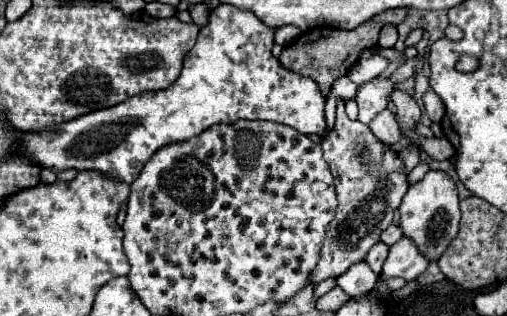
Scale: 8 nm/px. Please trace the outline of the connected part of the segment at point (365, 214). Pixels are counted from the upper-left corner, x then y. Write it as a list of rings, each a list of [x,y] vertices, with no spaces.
[[[338,104],[336,108],[336,122],[332,130],[326,130],[324,138],[322,138],[322,150],[324,150],[324,158],[330,164],[330,170],[334,172],[334,184],[336,184],[336,192],[338,192],[338,210],[334,220],[330,222],[328,230],[326,230],[326,240],[320,252],[320,262],[316,266],[316,270],[312,272],[312,284],[318,284],[330,276],[340,276],[344,274],[352,264],[360,262],[366,258],[368,250],[378,242],[378,236],[382,234],[382,230],[392,222],[394,212],[398,210],[398,206],[402,204],[402,198],[408,190],[408,176],[406,176],[406,166],[404,162],[398,158],[398,154],[394,152],[392,146],[382,144],[372,132],[368,124],[362,122],[352,122],[346,112],[344,106]]]

